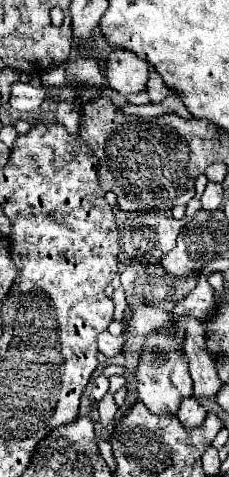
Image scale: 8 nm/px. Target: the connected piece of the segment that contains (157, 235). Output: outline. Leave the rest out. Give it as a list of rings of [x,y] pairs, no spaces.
[[[191,199],[187,205],[187,213],[181,221],[169,219],[157,213],[125,213],[115,207],[117,227],[121,229],[121,247],[131,259],[137,259],[139,263],[161,263],[161,257],[175,249],[175,241],[181,233],[181,229],[195,217],[195,213],[201,209],[199,199]]]

